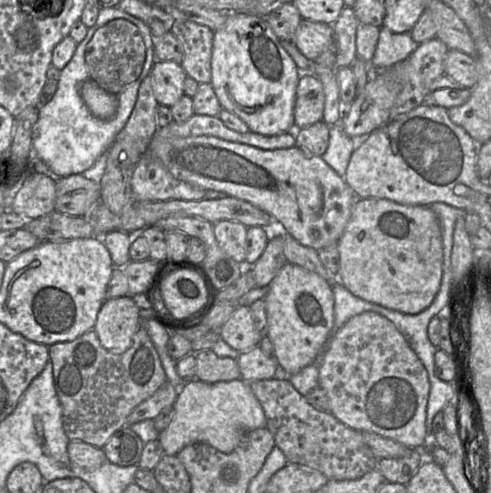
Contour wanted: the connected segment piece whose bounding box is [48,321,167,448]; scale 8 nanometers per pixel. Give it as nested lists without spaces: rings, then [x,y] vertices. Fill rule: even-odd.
[[[144,321],[134,335],[131,347],[121,354],[105,349],[93,329],[73,341],[55,343],[48,347],[48,351],[49,361],[53,366],[55,390],[62,406],[63,429],[70,441],[83,441],[103,448],[116,431],[125,427],[133,409],[150,398],[167,381]]]

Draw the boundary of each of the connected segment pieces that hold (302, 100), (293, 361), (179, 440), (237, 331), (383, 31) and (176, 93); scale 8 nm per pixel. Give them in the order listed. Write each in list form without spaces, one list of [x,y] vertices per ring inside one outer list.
[[[302,73],[296,89],[294,104],[295,130],[323,121],[325,95],[316,75]]]
[[[287,262],[268,286],[264,297],[268,323],[268,337],[273,343],[275,360],[289,375],[297,374],[312,364],[331,338],[334,323],[334,295],[332,285],[314,272]]]
[[[194,378],[184,382],[178,390],[173,419],[168,427],[160,432],[158,438],[165,455],[176,456],[184,447],[194,443],[209,444],[228,454],[235,450],[246,433],[267,427],[264,410],[250,388],[250,382],[241,378],[224,382],[203,382]]]
[[[238,305],[218,333],[221,339],[240,353],[258,346],[262,339],[247,305]]]
[[[385,26],[380,27],[375,53],[369,63],[372,75],[378,70],[390,69],[405,60],[418,45],[410,33],[394,33]]]
[[[156,61],[150,72],[150,82],[154,97],[159,105],[171,108],[184,94],[187,78],[183,68],[169,61]]]

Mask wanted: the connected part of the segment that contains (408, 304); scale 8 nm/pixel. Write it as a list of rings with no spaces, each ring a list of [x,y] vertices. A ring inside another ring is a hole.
[[[357,197],[337,246],[340,255],[338,282],[364,301],[413,315],[427,309],[440,289],[443,275],[441,229],[437,216],[428,206]]]

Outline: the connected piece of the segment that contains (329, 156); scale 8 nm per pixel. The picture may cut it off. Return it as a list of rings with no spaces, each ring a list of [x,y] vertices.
[[[340,124],[330,126],[329,144],[321,158],[339,176],[344,178],[350,158],[358,145],[358,141],[349,137],[343,131]]]

